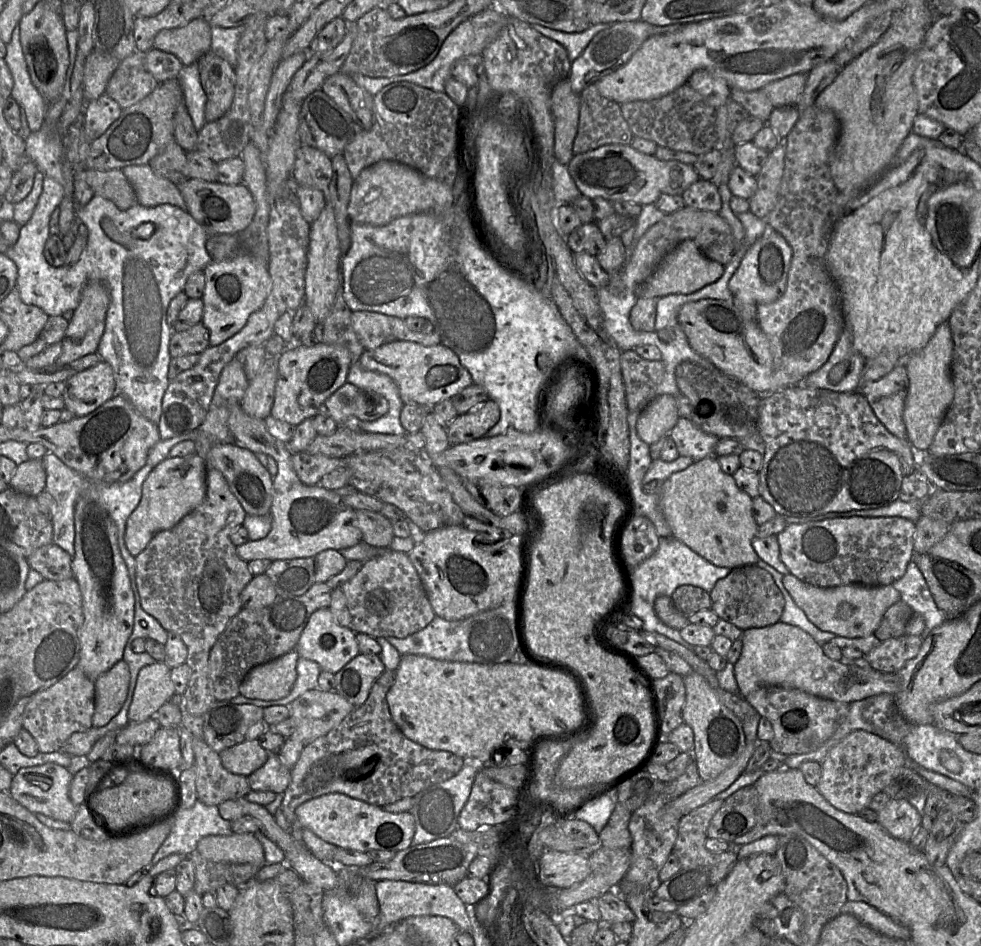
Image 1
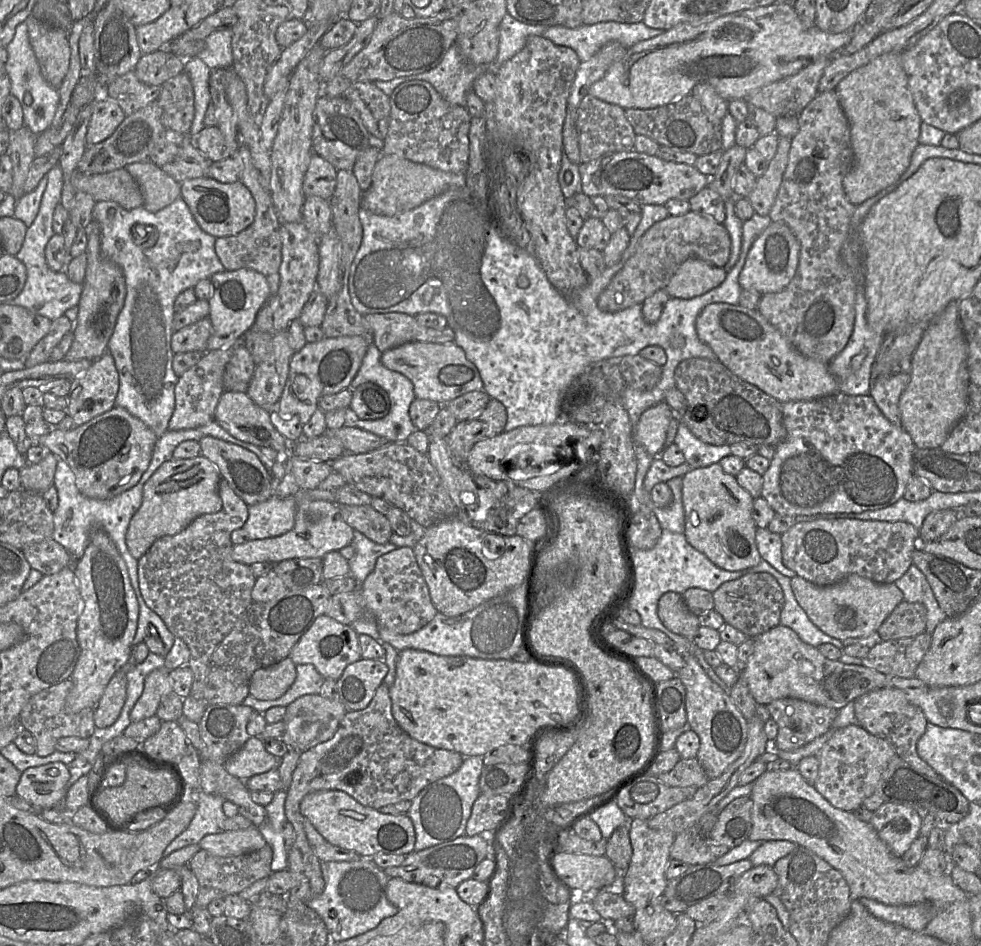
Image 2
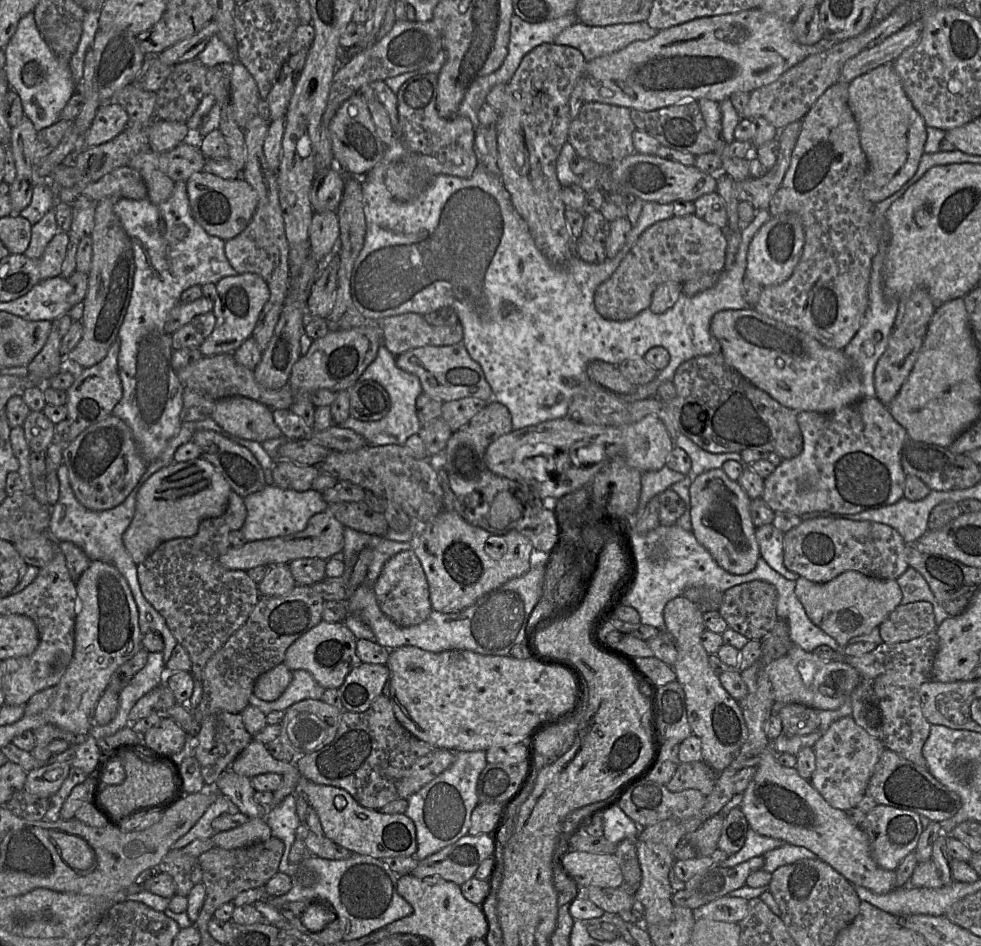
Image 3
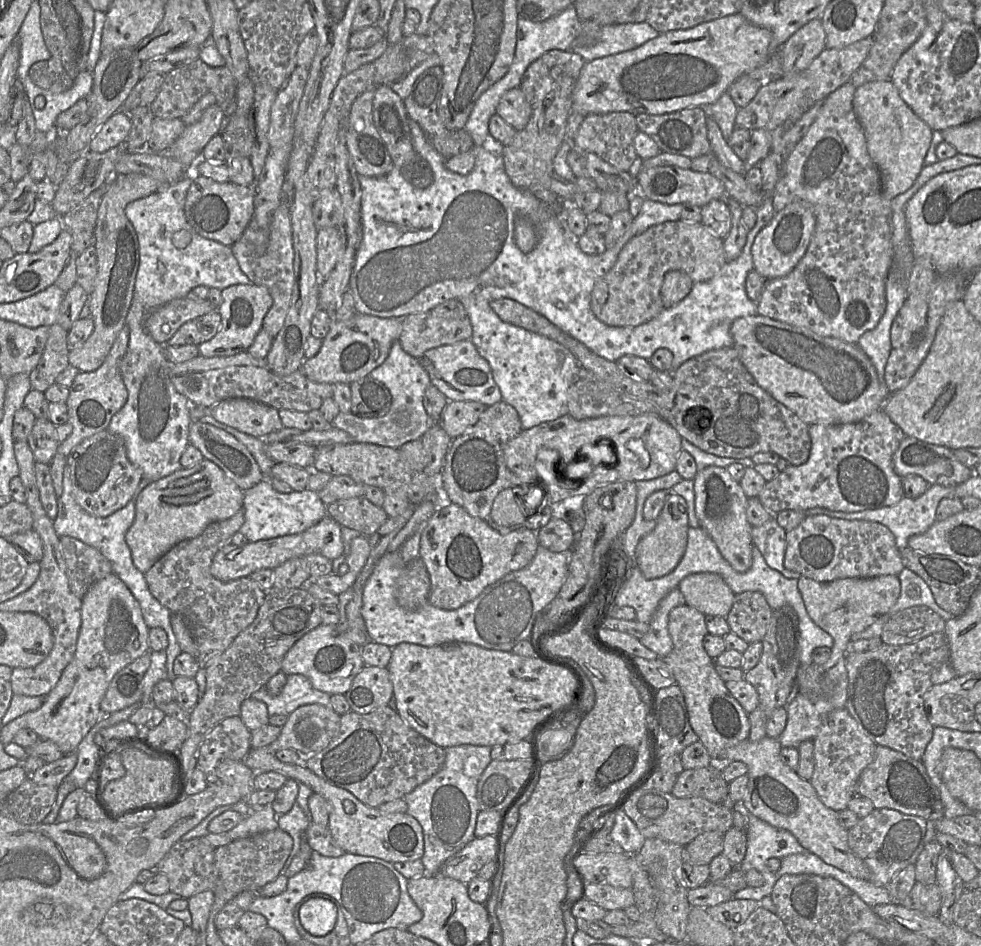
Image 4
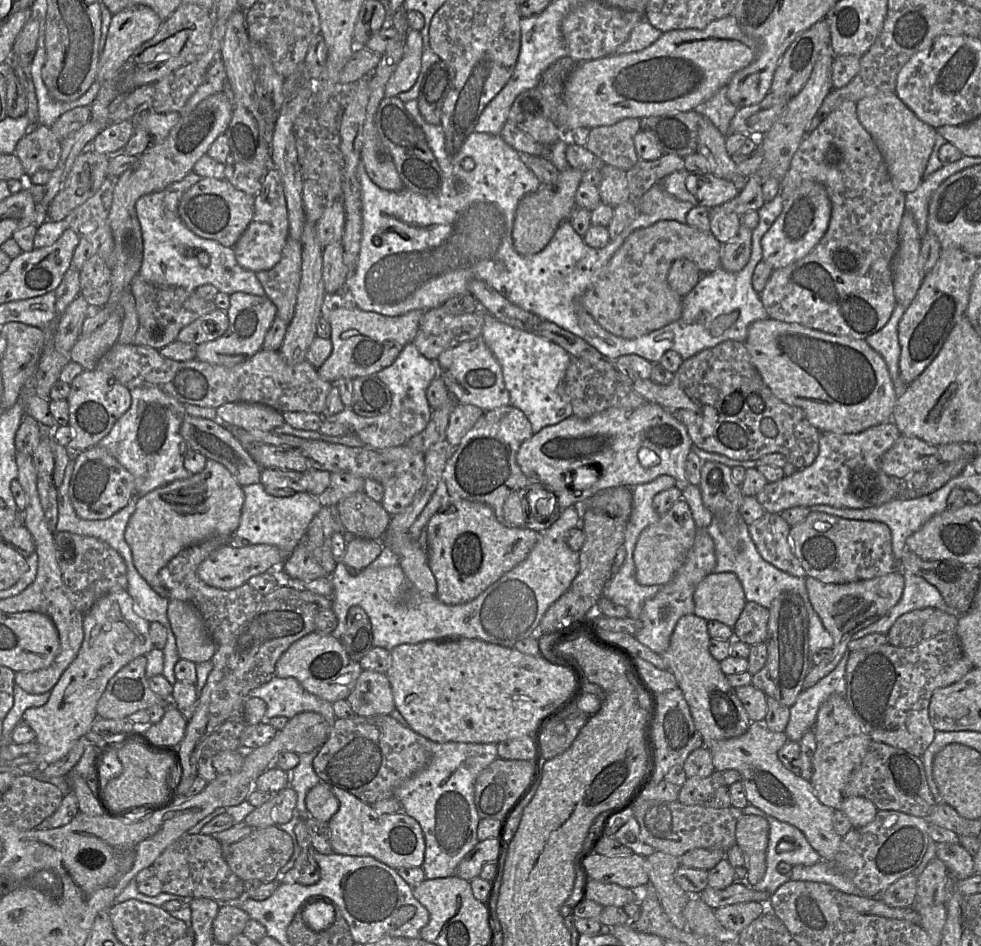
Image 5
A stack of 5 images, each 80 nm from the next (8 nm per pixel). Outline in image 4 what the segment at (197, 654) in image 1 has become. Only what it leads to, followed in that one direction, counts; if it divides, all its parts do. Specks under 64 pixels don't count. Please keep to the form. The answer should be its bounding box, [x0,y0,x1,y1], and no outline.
[144,509,266,666]

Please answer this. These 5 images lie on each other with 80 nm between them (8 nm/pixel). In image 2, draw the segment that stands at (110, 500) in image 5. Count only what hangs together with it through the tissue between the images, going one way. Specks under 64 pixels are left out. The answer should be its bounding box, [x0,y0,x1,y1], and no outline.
[31,406,158,500]

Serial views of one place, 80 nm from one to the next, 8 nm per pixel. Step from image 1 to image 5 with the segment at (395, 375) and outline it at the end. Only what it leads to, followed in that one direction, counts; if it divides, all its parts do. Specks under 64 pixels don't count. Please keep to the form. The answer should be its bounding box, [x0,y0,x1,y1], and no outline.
[436,337,510,411]

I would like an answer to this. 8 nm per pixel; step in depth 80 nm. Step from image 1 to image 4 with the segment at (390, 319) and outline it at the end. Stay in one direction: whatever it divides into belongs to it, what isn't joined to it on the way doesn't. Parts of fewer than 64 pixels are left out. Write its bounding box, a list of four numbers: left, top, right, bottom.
[397,311,472,359]

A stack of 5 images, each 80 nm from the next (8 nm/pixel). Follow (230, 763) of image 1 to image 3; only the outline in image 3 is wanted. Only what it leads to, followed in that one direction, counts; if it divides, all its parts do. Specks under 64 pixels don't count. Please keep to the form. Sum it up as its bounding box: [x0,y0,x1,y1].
[229,739,292,778]

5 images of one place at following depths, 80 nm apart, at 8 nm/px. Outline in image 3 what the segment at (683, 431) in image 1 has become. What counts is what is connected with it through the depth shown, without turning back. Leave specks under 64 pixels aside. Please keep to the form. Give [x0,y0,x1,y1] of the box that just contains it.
[675,433,743,479]

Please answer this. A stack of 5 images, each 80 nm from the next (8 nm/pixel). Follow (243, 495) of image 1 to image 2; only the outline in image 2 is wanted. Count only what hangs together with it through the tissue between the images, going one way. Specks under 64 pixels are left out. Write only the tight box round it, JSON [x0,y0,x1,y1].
[199,436,275,506]

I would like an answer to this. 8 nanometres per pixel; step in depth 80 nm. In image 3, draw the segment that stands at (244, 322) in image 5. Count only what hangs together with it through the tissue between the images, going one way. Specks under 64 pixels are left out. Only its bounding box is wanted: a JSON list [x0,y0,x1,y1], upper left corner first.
[199,273,270,357]

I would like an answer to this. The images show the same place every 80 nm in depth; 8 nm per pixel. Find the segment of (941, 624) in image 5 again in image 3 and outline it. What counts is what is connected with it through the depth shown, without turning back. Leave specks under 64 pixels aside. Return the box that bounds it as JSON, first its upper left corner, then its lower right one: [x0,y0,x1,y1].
[879,601,936,643]

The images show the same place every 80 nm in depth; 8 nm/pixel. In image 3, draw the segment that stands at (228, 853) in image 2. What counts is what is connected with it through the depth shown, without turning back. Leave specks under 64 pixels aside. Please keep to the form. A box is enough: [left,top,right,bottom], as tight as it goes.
[210,817,271,849]

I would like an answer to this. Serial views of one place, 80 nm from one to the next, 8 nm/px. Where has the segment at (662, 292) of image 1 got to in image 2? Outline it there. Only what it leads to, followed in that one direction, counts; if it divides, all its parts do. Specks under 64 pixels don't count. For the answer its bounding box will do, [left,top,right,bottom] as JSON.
[664,259,727,299]

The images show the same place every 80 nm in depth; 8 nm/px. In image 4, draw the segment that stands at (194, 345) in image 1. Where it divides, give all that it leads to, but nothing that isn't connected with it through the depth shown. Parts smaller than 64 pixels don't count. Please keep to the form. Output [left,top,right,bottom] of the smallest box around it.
[166,310,221,345]

